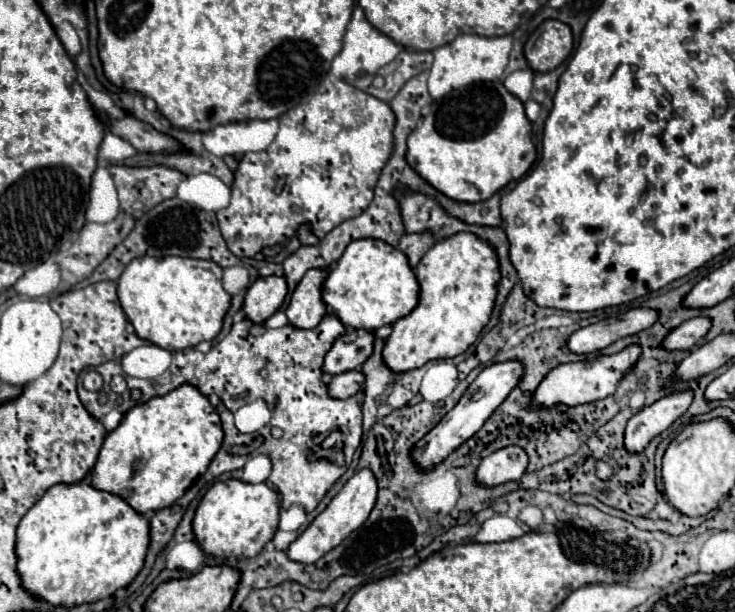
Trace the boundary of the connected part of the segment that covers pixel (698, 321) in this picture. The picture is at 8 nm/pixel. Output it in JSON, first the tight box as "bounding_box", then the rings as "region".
{"bounding_box":[664,316,712,350],"region":[[[696,316],[692,320],[686,320],[684,324],[680,324],[676,330],[672,330],[666,336],[664,348],[668,348],[668,350],[694,348],[694,344],[698,344],[698,340],[702,340],[706,336],[710,326],[712,326],[712,320],[706,316]]]}

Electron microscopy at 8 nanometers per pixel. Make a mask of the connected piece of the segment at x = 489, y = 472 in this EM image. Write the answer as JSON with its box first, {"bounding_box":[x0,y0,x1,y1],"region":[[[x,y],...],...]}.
{"bounding_box":[476,446,528,486],"region":[[[506,446],[486,456],[476,472],[476,478],[484,486],[498,486],[510,480],[520,480],[526,472],[528,456],[520,446]]]}

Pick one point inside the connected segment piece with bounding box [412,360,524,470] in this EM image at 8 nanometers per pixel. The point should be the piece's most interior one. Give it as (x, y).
(495, 382)

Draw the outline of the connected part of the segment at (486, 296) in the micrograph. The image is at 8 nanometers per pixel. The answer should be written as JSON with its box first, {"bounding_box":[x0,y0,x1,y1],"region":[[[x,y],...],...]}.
{"bounding_box":[384,232,500,372],"region":[[[456,232],[448,238],[438,240],[418,262],[416,266],[416,278],[420,282],[420,302],[418,306],[404,318],[400,318],[392,328],[390,338],[384,346],[384,362],[394,372],[406,372],[412,368],[424,366],[428,360],[438,358],[454,358],[458,354],[464,354],[468,346],[472,346],[482,332],[482,328],[488,324],[494,302],[496,302],[496,286],[500,282],[500,266],[496,262],[496,250],[482,238],[470,232]]]}

